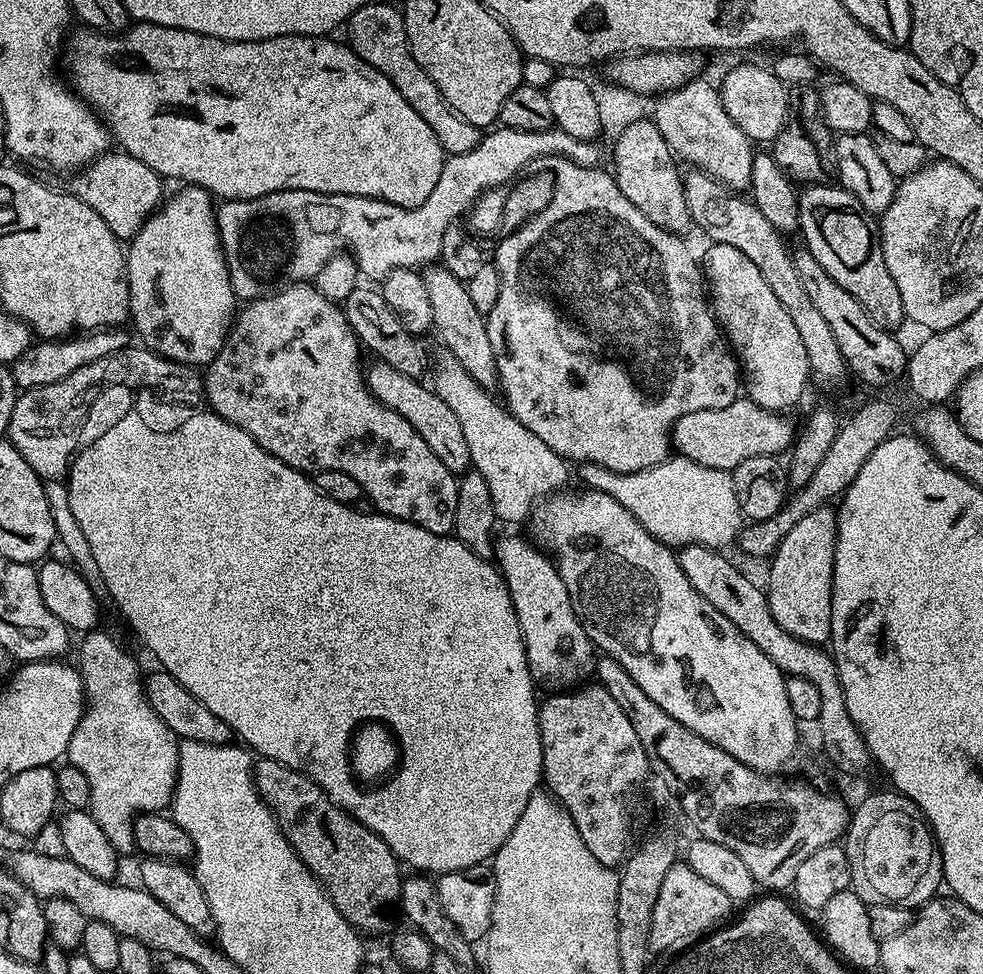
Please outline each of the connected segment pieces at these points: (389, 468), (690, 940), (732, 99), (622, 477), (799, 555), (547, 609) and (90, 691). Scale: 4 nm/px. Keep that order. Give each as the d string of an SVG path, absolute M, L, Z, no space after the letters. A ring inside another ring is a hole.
M311 283L291 284L289 288L272 292L268 296L263 296L261 300L247 301L239 309L232 330L228 334L228 341L224 343L220 353L207 364L203 373L204 400L211 411L217 412L226 422L246 430L250 438L254 438L254 442L262 446L262 450L274 454L274 458L286 462L290 467L305 474L312 474L317 470L342 470L342 474L350 474L350 478L358 482L361 493L371 500L372 507L377 513L405 520L414 526L422 526L422 530L430 530L430 534L449 535L454 526L454 510L458 510L457 477L450 470L446 470L446 466L442 466L434 450L430 450L430 446L422 442L422 434L418 434L418 430L414 430L414 426L410 426L410 422L406 422L402 414L390 410L372 397L371 390L364 383L362 364L360 368L360 352L362 353L362 345L357 340L350 322L346 322L343 307L337 301L326 298Z
M677 862L670 866L670 871L662 881L658 902L654 902L648 938L649 953L679 954L691 948L697 940L704 939L717 926L723 925L729 919L728 911L731 908L734 908L734 902L723 890L718 890L718 886L710 886L706 878L690 870L687 862Z
M736 64L725 74L724 81L719 81L718 87L722 98L722 106L726 106L726 114L730 114L734 126L738 126L738 130L742 130L742 134L746 134L748 139L753 142L775 140L777 134L783 130L784 125L790 119L790 113L788 113L789 89L772 73L771 67L764 65L763 68L760 64Z
M679 454L669 455L668 459L649 468L637 472L611 472L599 468L596 464L587 465L584 480L589 489L610 494L615 500L623 499L628 505L630 514L642 522L642 526L654 538L669 546L683 546L686 544L704 544L708 548L723 549L737 539L742 527L742 517L738 506L738 494L734 494L734 482L731 472L714 470L710 466L702 466L690 458ZM624 483L624 493L616 489L616 484Z
M823 506L810 510L802 522L797 522L790 529L790 534L782 538L775 552L770 557L772 565L768 568L768 584L766 595L770 614L774 614L774 622L799 640L821 646L829 643L832 635L832 579L834 578L834 550L836 549L836 512L831 507Z
M504 536L501 540L499 537L494 544L494 563L510 590L514 614L518 614L533 684L541 689L572 690L593 675L594 645L578 614L574 614L566 582L562 582L555 563L531 539L528 540L520 536Z
M93 630L85 632L79 637L80 640L80 664L78 663L78 671L82 682L84 683L84 713L78 722L78 728L74 730L74 738L70 738L70 746L66 753L66 760L71 767L82 770L82 774L86 774L86 782L90 782L90 811L93 818L98 822L98 826L102 826L102 830L106 830L106 836L110 838L112 845L122 854L128 854L133 851L132 843L132 821L142 812L160 812L167 809L172 803L172 793L176 790L176 775L178 774L178 766L180 765L180 745L181 741L177 739L162 718L151 709L150 702L144 693L144 680L142 672L136 665L136 660L132 656L128 656L128 652L111 636L108 632L100 632L101 630Z

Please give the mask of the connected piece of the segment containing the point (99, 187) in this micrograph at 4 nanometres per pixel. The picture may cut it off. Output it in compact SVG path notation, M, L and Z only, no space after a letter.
M109 150L103 156L96 157L87 168L75 173L71 180L72 195L86 202L86 206L90 206L90 210L94 210L106 226L110 226L121 242L131 241L166 196L166 184L160 175L150 170L146 162L138 162L138 158L123 150Z

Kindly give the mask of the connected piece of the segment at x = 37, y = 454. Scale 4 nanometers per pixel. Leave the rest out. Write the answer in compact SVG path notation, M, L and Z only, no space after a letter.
M129 346L110 354L106 358L98 358L98 362L90 362L90 366L82 366L82 370L74 370L74 374L67 375L62 382L50 382L50 386L38 386L21 391L16 398L16 405L10 414L10 422L6 433L7 439L11 440L18 454L26 458L26 462L36 473L40 475L41 480L51 482L51 480L63 481L67 477L68 469L72 463L72 458L77 448L72 444L72 432L79 423L80 416L83 415L83 407L89 397L95 383L101 383L103 380L112 380L112 385L121 385L125 383L143 383L146 382L164 382L170 390L176 390L180 394L180 400L200 400L196 397L196 388L194 388L194 375L192 380L182 380L182 374L178 370L178 364L173 360L165 360L164 357L143 346Z

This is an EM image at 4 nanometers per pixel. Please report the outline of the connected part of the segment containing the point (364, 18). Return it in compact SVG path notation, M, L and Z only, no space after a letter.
M369 2L354 10L354 14L346 21L347 28L346 40L352 51L358 53L370 66L374 66L374 70L386 74L390 82L394 82L398 94L402 94L402 98L406 98L406 102L410 102L410 106L414 106L416 113L425 120L426 126L434 130L434 138L438 138L444 153L457 156L478 146L482 135L481 128L466 122L466 118L459 116L445 100L441 100L438 86L434 86L430 74L426 74L426 70L418 66L406 38L404 13L397 5L395 8L392 4Z

